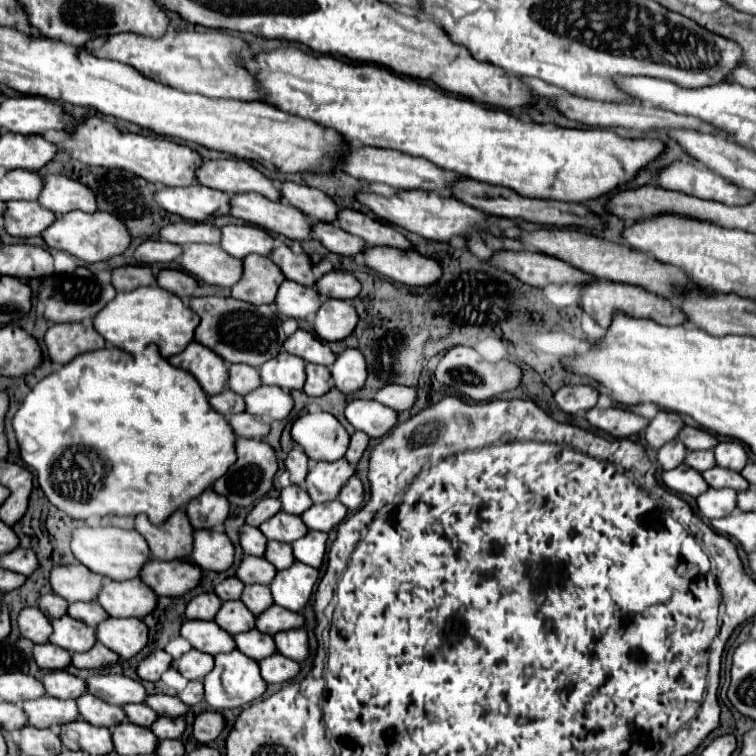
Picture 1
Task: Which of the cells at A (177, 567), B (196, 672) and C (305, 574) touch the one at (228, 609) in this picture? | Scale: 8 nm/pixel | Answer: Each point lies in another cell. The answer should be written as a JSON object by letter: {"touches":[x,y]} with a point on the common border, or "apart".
{"A":"apart","B":"apart","C":"apart"}

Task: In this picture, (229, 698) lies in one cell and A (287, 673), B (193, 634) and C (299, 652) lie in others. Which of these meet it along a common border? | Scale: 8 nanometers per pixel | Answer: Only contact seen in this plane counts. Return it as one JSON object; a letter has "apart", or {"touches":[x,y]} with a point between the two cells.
{"A":{"touches":[261,675]},"B":{"touches":[225,651]},"C":"apart"}

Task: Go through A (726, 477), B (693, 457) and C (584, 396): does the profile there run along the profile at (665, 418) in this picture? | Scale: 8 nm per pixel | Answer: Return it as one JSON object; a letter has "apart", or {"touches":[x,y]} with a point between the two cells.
{"A":"apart","B":"apart","C":"apart"}

